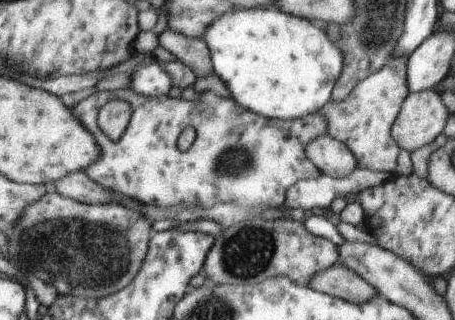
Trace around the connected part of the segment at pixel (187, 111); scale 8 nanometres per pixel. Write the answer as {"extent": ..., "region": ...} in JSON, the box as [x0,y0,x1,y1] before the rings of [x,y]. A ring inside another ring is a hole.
{"extent":[72,87,328,209],"region":[[[129,87],[125,90],[118,91],[99,91],[88,94],[83,99],[72,108],[72,111],[80,117],[80,121],[94,133],[97,137],[98,143],[102,148],[102,153],[99,160],[93,163],[85,172],[93,179],[95,182],[101,183],[107,188],[113,189],[123,195],[129,196],[131,199],[138,199],[142,201],[143,204],[155,204],[157,206],[165,206],[171,208],[171,206],[177,206],[177,204],[184,206],[201,206],[210,209],[213,204],[221,203],[235,203],[243,205],[246,207],[257,207],[259,205],[265,205],[273,209],[279,209],[281,206],[287,204],[287,190],[290,186],[293,186],[298,180],[301,179],[314,179],[317,178],[321,172],[320,169],[316,167],[308,159],[305,147],[310,140],[316,139],[318,136],[325,135],[328,132],[328,122],[325,120],[324,116],[319,113],[312,115],[305,115],[301,118],[296,119],[270,119],[269,117],[261,116],[260,114],[248,111],[246,108],[241,108],[240,105],[236,104],[233,99],[227,99],[218,97],[213,91],[205,91],[200,97],[188,100],[188,98],[173,98],[169,95],[157,95],[156,97],[141,94],[139,91]],[[123,99],[128,100],[134,108],[134,115],[132,121],[130,122],[130,127],[127,129],[123,140],[115,142],[102,128],[100,125],[100,112],[102,108],[112,100]],[[186,126],[193,126],[197,131],[197,138],[193,145],[185,152],[179,152],[177,147],[177,137]]]}

